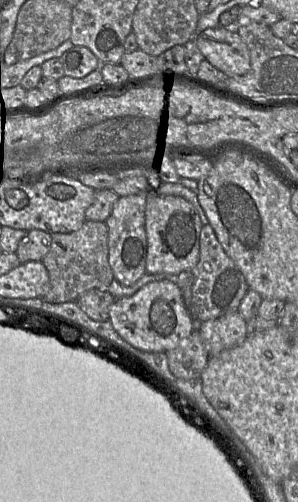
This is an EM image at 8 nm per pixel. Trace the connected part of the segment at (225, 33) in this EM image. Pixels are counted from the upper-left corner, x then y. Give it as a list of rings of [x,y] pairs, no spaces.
[[[207,28],[196,36],[205,60],[225,76],[245,75],[251,67],[247,45],[235,28]]]

